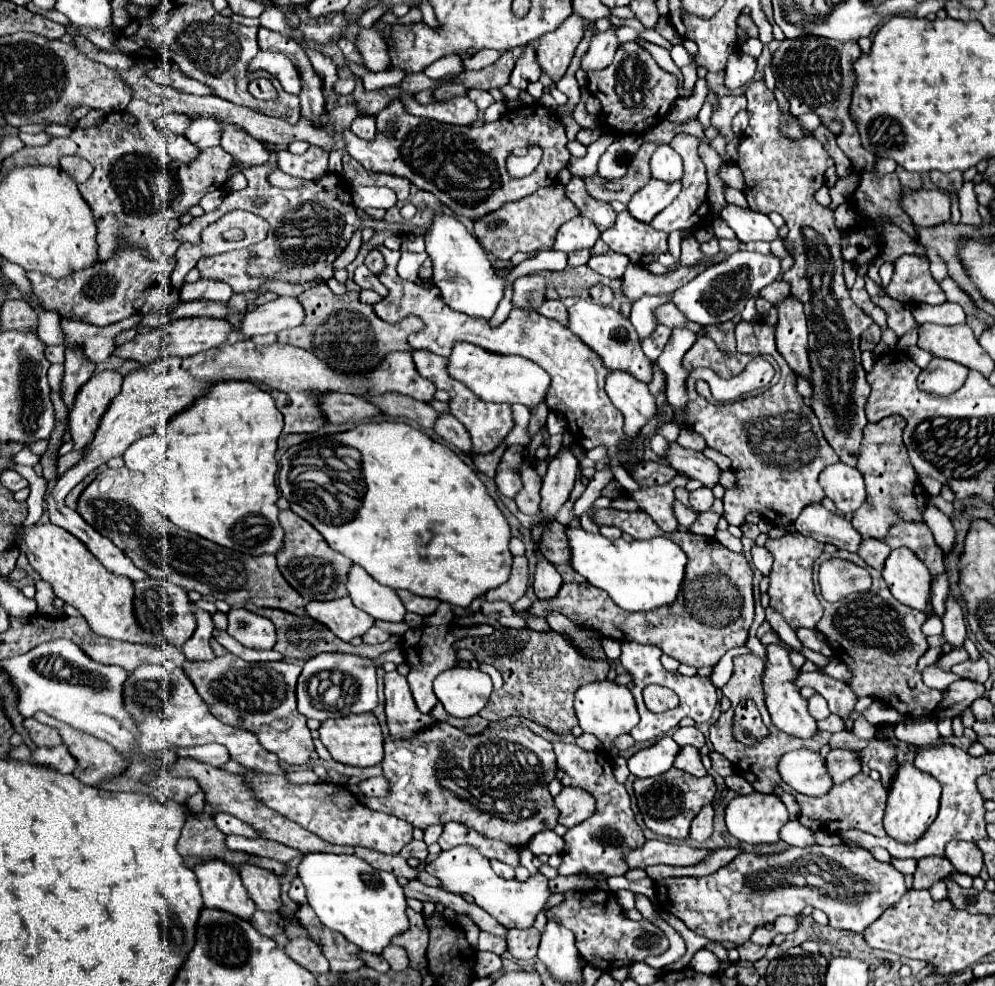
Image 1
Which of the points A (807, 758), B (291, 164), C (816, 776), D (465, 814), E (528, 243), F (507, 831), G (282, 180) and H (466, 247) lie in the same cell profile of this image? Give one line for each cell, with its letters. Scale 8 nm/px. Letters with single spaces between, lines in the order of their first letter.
A C
B
D F
E
G
H

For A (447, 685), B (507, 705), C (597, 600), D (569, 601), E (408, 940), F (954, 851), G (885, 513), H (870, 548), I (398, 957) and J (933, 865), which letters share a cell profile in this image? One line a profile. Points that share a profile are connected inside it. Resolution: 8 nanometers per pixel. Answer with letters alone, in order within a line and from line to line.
A
B
C D
E
F
G
H
I
J

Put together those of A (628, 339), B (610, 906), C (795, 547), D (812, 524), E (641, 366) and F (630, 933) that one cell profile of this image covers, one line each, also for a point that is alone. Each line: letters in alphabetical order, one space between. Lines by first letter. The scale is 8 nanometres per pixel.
A E
B F
C
D

